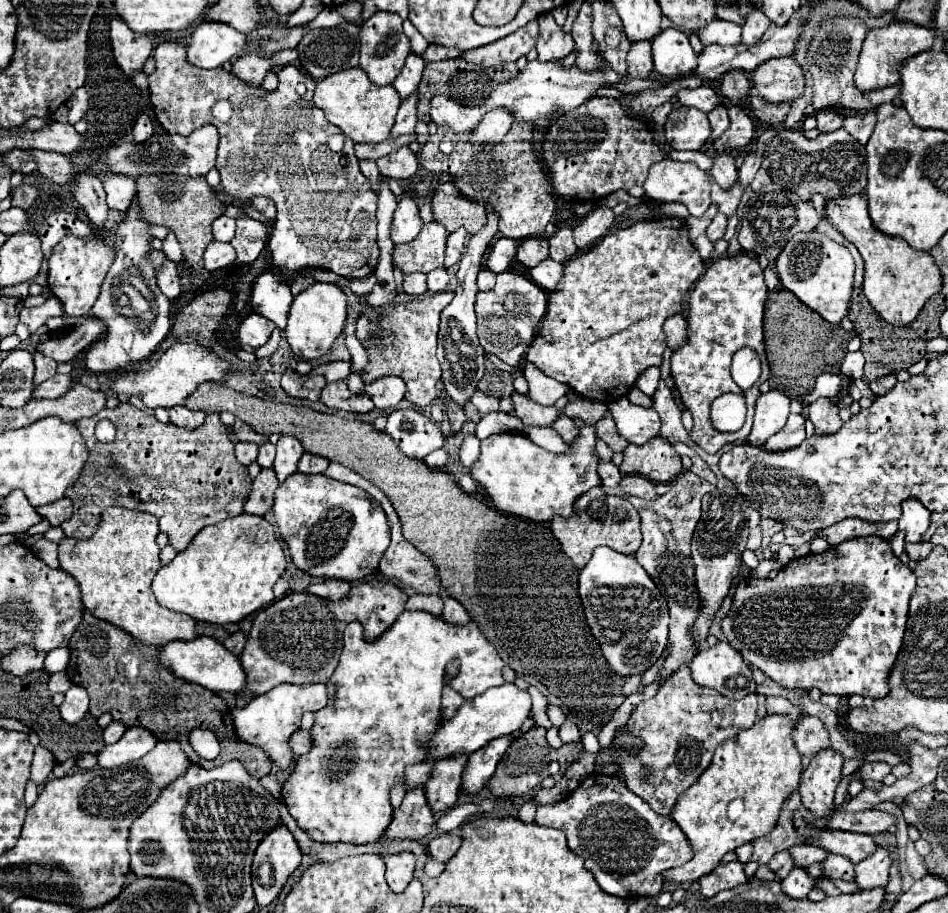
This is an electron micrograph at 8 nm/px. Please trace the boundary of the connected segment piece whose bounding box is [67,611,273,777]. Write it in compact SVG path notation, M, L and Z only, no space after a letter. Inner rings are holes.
M85 611L81 625L69 643L71 663L67 667L67 675L75 685L81 685L87 689L91 697L89 711L95 719L101 717L103 713L111 713L113 721L123 723L127 729L143 727L143 729L149 729L159 741L177 741L193 765L203 765L211 769L231 759L239 759L247 765L247 769L253 775L257 777L269 775L273 763L267 761L269 757L265 757L265 751L261 751L261 747L241 743L233 733L233 719L227 703L217 693L175 677L173 671L169 671L159 663L161 649L163 649L161 645L151 647L151 645L137 643L127 631L121 631L119 627L107 621L101 621L93 617L89 611ZM125 653L133 653L139 657L139 665L141 665L139 675L133 679L127 679L123 669L119 667L119 657ZM195 727L211 729L217 735L217 741L221 743L221 753L215 761L203 761L191 749L189 731Z

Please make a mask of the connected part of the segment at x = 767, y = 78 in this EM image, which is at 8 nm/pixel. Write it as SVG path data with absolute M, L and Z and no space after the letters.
M793 57L773 59L759 65L751 79L755 93L773 103L801 97L805 89L805 73Z

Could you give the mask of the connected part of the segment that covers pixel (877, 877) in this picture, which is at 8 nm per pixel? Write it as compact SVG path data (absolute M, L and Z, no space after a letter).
M877 847L877 851L863 859L861 863L855 865L855 881L861 889L875 889L875 887L885 887L887 877L889 877L889 853L885 847Z

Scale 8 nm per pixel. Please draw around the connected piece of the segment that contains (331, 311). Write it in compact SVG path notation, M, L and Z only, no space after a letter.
M313 283L307 287L303 293L299 293L293 299L291 311L289 311L289 323L285 329L285 337L295 353L297 359L313 361L325 355L335 339L341 335L345 327L345 317L347 317L347 301L345 293L333 285L333 283Z

